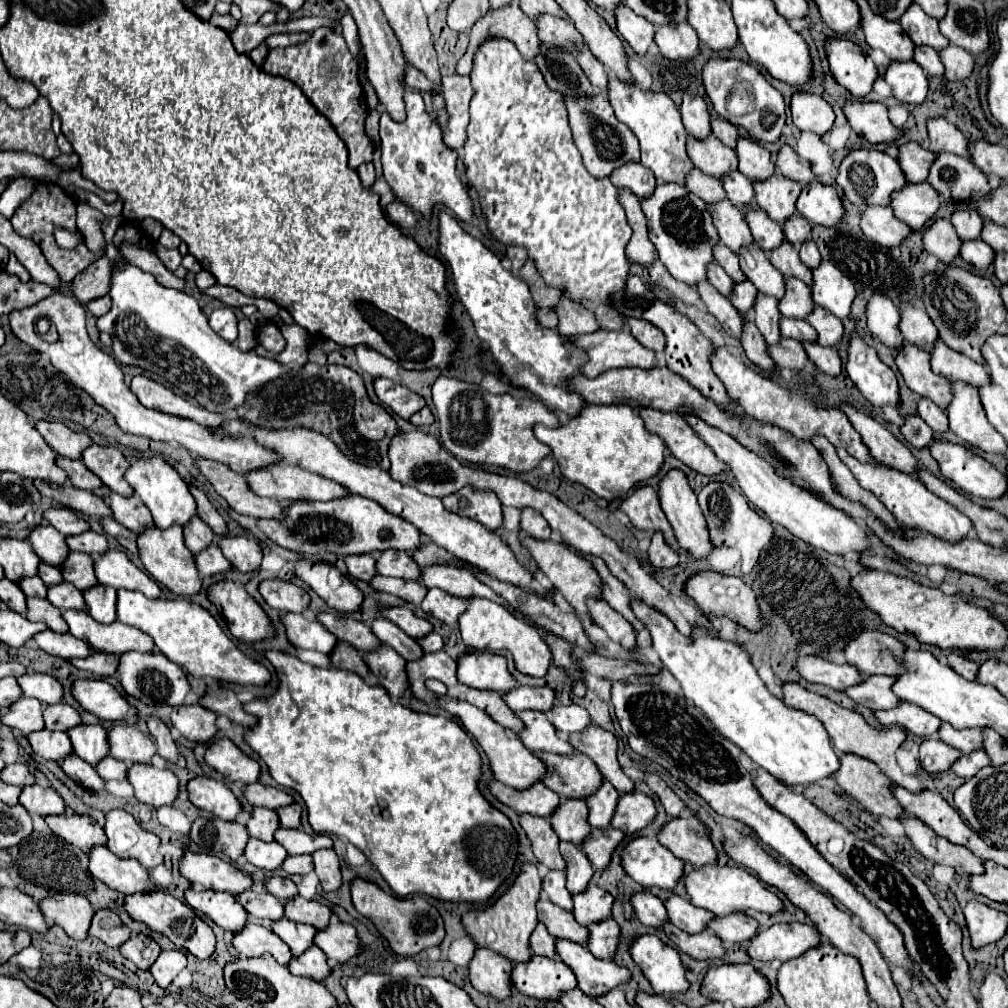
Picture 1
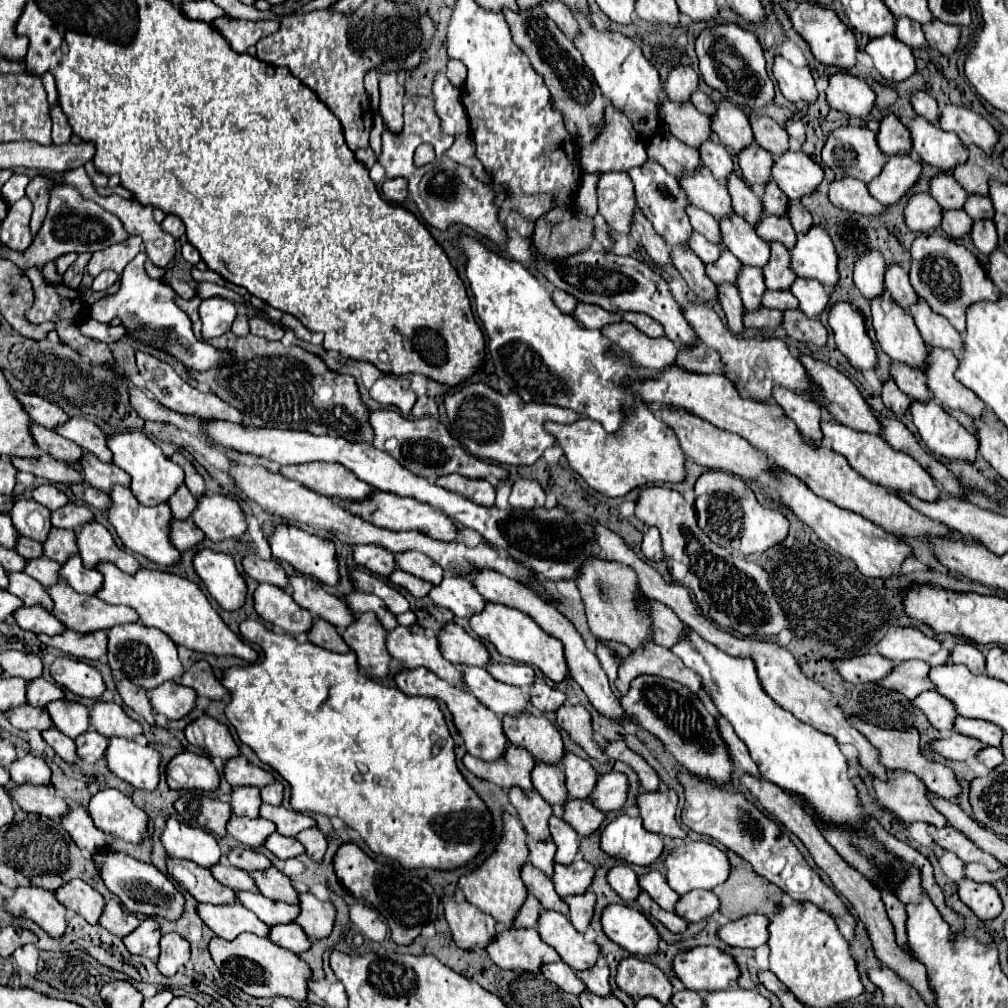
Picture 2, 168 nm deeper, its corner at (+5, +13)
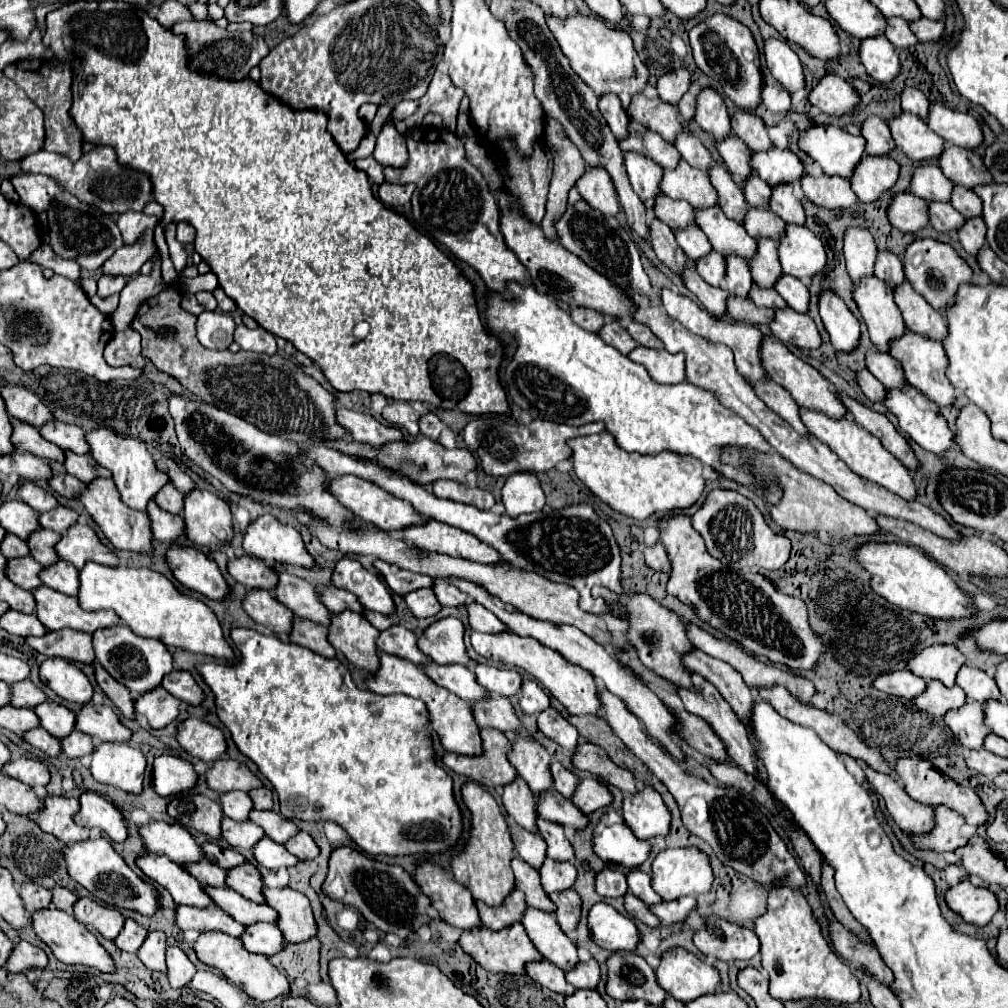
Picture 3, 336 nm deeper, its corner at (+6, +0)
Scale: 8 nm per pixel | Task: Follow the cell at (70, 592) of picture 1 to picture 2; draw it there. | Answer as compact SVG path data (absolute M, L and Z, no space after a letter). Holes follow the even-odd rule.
M35 558L35 560L29 560L27 562L27 568L25 568L25 574L29 574L31 578L35 578L37 582L41 582L45 588L61 582L59 578L59 562L55 560L49 560L49 558Z

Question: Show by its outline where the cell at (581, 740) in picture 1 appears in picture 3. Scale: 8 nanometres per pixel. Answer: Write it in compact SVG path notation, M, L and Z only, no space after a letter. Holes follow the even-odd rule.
M548 707L546 711L542 711L538 715L538 729L546 737L556 741L564 749L566 755L574 753L574 749L578 745L578 731L554 707Z

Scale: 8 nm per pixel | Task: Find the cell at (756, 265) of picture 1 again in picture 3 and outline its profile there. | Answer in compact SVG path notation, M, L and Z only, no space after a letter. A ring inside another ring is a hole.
M718 205L708 209L696 209L696 225L706 233L712 247L722 253L736 253L750 261L756 253L756 241L744 231L740 223L734 223L726 215L722 215L722 209Z

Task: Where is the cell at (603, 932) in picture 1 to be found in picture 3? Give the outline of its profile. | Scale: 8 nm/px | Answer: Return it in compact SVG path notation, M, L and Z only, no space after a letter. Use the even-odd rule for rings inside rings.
M574 889L570 891L558 891L554 895L550 895L550 899L556 905L556 919L558 925L562 927L564 933L574 931L580 919L580 897Z

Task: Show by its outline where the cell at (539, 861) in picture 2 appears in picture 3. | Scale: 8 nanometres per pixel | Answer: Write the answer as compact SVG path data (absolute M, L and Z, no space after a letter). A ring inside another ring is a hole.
M516 823L508 825L510 835L512 835L512 843L516 853L530 863L534 869L540 869L540 865L546 859L546 843L538 833L532 831L524 831L524 827L518 827Z

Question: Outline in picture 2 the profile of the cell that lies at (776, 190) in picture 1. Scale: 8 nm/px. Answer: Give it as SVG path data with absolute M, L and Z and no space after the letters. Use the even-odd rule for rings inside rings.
M757 144L741 150L737 154L743 178L749 186L767 186L771 182L771 166L775 164L773 156Z

